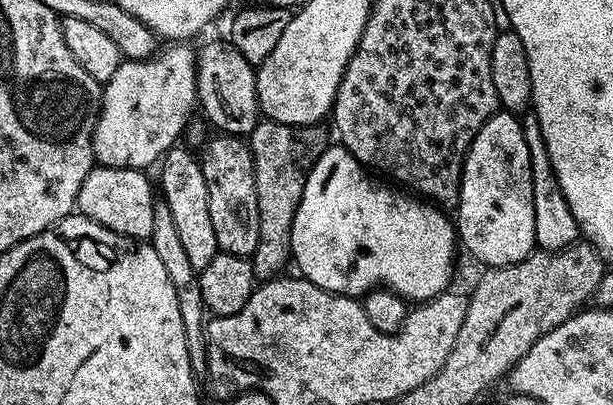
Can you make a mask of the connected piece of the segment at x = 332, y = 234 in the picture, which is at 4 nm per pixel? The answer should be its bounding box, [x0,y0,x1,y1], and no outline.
[290,146,459,302]

